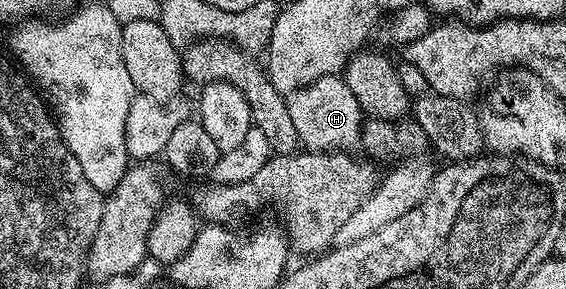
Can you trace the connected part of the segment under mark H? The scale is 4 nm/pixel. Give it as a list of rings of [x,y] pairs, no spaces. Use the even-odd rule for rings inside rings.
[[[339,74],[321,76],[321,80],[286,95],[286,100],[300,143],[308,151],[351,152],[362,143],[365,115],[357,96],[349,92],[349,84]]]

